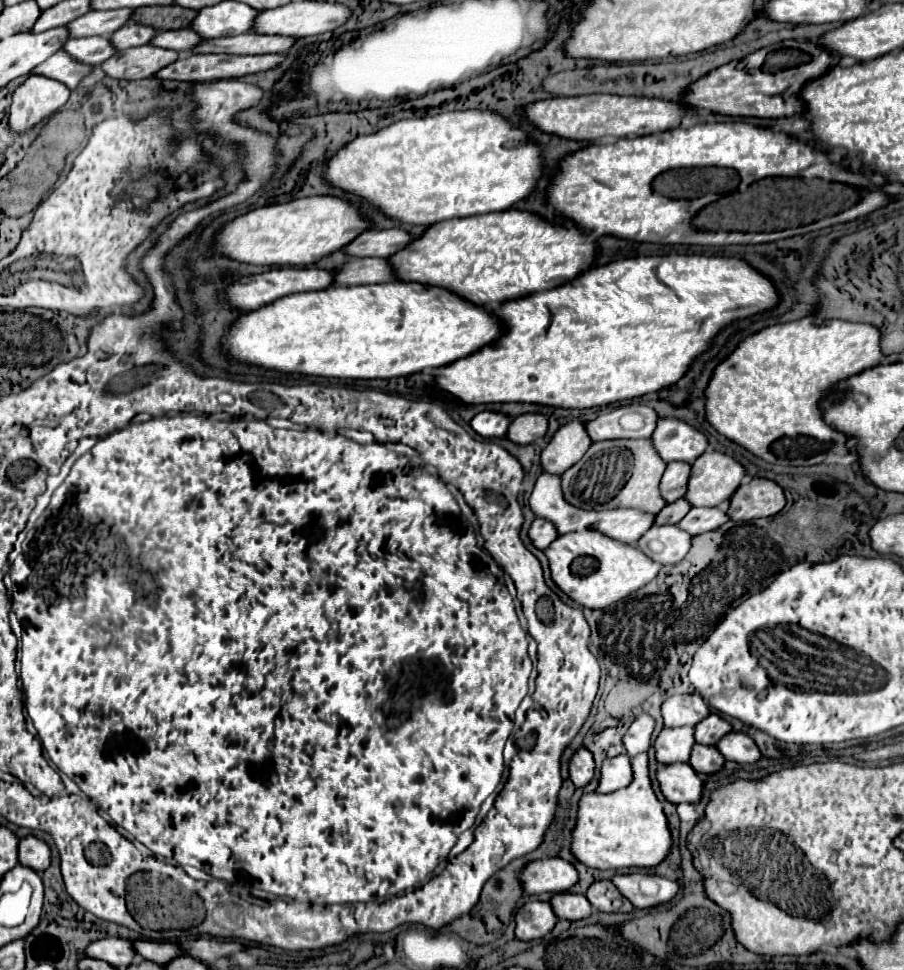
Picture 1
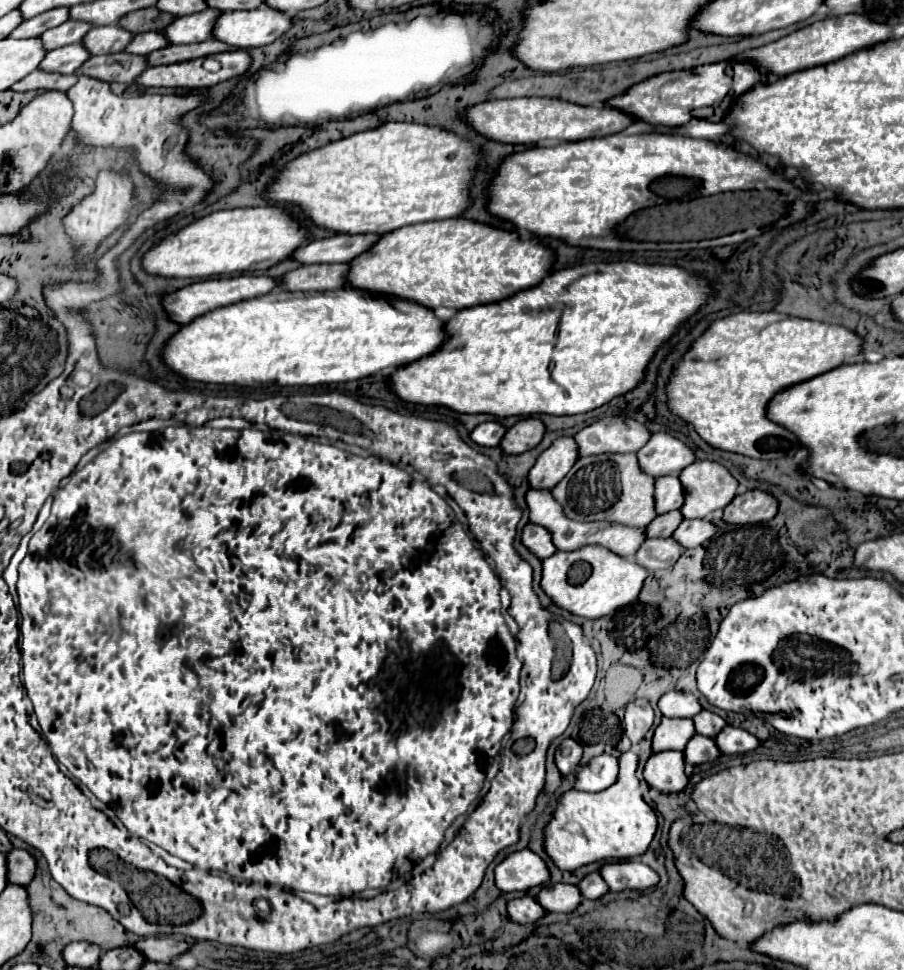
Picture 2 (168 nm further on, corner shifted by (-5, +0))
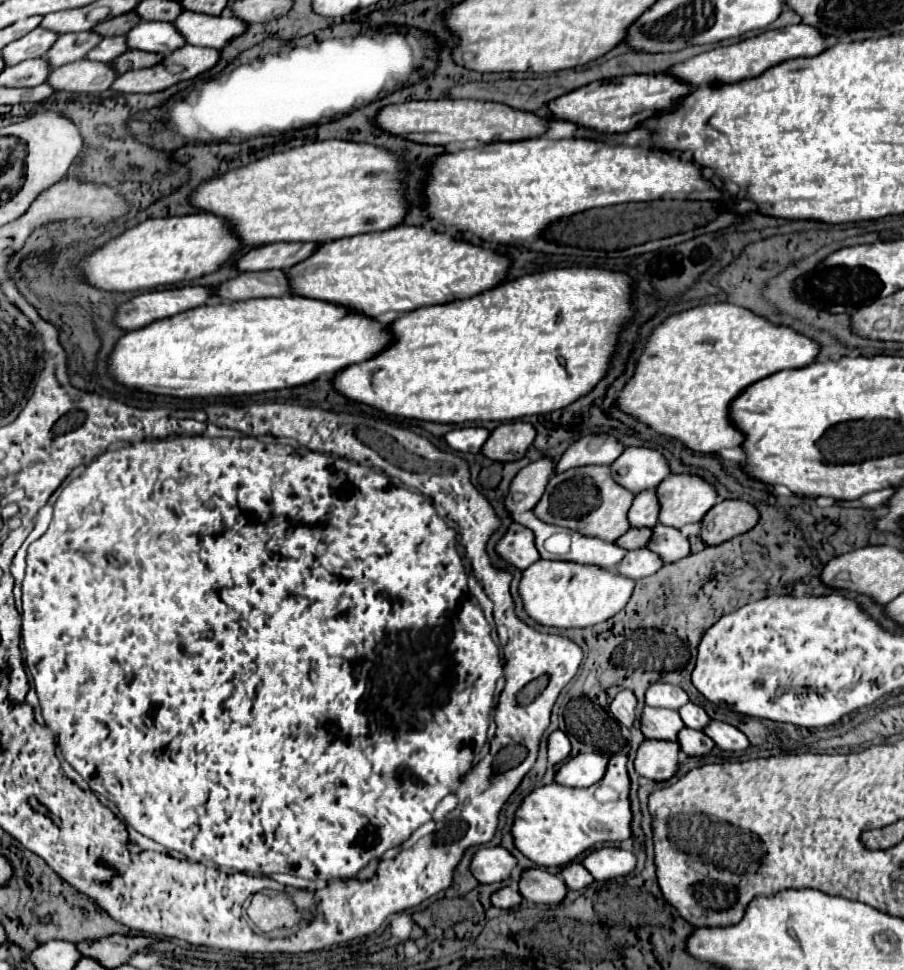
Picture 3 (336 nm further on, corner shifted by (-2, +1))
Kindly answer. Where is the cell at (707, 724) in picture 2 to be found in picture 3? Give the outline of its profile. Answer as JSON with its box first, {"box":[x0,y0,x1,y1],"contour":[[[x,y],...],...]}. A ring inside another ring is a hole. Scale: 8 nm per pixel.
{"box":[679,702,709,730],"contour":[[[687,702],[685,706],[679,708],[679,716],[683,720],[683,724],[687,728],[693,728],[693,730],[703,730],[707,724],[709,724],[709,716],[705,714],[705,710],[693,702]]]}

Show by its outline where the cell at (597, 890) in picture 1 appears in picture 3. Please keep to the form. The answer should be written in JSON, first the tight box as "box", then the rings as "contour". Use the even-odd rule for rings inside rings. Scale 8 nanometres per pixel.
{"box":[561,862,593,890],"contour":[[[575,862],[563,866],[561,876],[563,876],[563,882],[569,890],[581,890],[593,882],[593,876],[581,864],[575,864]]]}

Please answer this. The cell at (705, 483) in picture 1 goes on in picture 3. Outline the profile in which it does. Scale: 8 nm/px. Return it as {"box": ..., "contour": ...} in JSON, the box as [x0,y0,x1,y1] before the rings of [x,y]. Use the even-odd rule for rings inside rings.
{"box":[657,474,717,528],"contour":[[[671,474],[657,488],[659,524],[683,528],[685,524],[701,522],[715,506],[717,492],[711,484],[689,474]]]}

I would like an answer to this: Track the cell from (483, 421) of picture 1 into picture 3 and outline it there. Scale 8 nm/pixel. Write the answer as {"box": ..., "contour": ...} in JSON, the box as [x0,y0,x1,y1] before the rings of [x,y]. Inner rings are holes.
{"box":[443,428,489,452],"contour":[[[459,428],[459,430],[451,430],[443,436],[443,440],[447,442],[449,448],[457,450],[457,452],[479,452],[481,446],[485,444],[489,432],[485,428]]]}

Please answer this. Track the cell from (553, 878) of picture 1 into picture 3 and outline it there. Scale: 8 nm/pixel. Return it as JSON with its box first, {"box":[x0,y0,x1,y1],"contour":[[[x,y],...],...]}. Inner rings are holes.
{"box":[471,846,515,884],"contour":[[[485,846],[479,848],[471,858],[471,874],[481,884],[501,882],[511,874],[515,866],[515,858],[501,846]]]}

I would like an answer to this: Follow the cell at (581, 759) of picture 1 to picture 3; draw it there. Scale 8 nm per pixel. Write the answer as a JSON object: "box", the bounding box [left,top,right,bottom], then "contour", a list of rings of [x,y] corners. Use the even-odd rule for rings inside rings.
{"box":[549,730,571,766],"contour":[[[561,730],[551,732],[551,736],[549,736],[549,764],[555,766],[555,764],[563,762],[569,756],[569,752],[571,752],[569,738]]]}

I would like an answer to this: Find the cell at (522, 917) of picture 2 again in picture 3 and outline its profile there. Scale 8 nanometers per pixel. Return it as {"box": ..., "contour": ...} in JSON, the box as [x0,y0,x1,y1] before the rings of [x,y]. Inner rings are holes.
{"box":[491,888,521,910],"contour":[[[499,888],[497,892],[491,894],[491,904],[497,906],[497,908],[503,908],[503,910],[509,910],[513,906],[517,906],[521,902],[521,894],[515,890],[515,888]]]}

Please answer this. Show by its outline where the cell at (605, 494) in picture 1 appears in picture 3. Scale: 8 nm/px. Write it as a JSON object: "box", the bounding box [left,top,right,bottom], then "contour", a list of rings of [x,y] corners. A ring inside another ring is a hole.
{"box":[533,466,635,542],"contour":[[[581,466],[555,474],[547,484],[545,494],[533,508],[533,514],[547,524],[563,526],[593,538],[603,538],[605,542],[615,542],[631,528],[627,522],[627,510],[633,498],[635,496],[629,490],[611,480],[609,466]]]}

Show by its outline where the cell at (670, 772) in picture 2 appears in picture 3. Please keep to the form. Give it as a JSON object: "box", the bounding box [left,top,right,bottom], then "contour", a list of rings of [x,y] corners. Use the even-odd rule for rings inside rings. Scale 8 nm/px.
{"box":[635,740,679,782],"contour":[[[643,740],[637,750],[635,770],[643,778],[649,778],[655,782],[665,782],[677,770],[677,754],[679,754],[677,742]]]}

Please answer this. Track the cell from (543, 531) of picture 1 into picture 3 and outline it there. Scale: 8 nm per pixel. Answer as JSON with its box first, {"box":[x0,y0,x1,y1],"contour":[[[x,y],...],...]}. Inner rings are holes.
{"box":[495,524,539,570],"contour":[[[511,524],[501,540],[495,544],[495,552],[511,566],[525,570],[539,560],[539,552],[533,542],[533,532],[521,524]]]}

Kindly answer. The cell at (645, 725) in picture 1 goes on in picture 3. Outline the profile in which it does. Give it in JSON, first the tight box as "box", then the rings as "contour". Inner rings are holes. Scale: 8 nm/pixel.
{"box":[611,690,637,728],"contour":[[[621,690],[613,702],[611,702],[611,712],[613,716],[627,728],[633,726],[633,720],[635,720],[635,706],[637,706],[637,700],[633,696],[631,690]]]}

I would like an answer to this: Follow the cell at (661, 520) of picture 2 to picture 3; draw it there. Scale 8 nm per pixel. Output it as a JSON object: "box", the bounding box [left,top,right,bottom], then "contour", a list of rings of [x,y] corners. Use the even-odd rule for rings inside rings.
{"box":[615,528,651,550],"contour":[[[631,528],[627,530],[627,534],[623,534],[623,538],[617,538],[615,544],[623,546],[625,550],[637,550],[637,548],[645,548],[649,538],[651,538],[649,528]]]}

